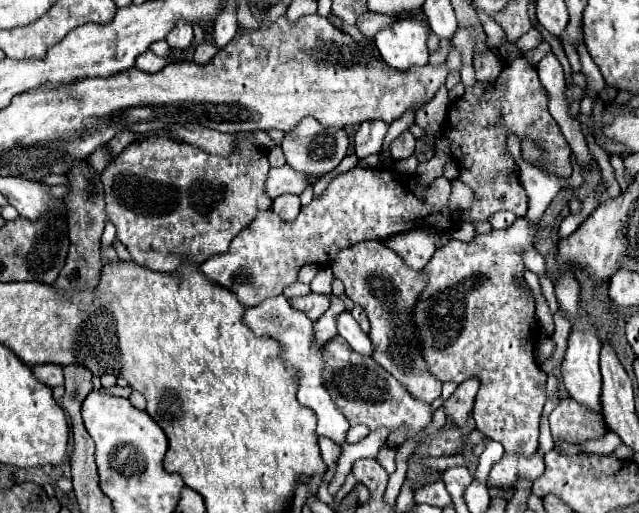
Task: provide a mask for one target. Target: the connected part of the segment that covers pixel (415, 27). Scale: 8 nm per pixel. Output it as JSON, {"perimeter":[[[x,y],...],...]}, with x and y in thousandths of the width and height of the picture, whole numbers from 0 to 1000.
{"perimeter":[[[623,37],[613,53],[598,57],[585,84],[607,131],[635,142],[648,127],[670,123],[667,92],[670,53],[651,37]]]}

